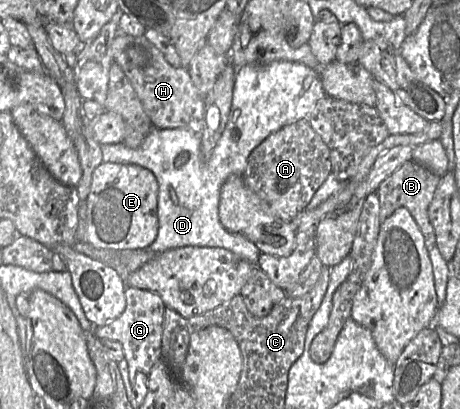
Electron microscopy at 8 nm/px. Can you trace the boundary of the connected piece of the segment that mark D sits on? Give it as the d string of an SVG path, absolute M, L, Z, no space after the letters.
M273 61L266 65L248 64L236 69L228 120L209 160L202 159L201 137L191 129L152 128L142 145L135 149L122 142L101 145L103 162L139 165L150 170L157 179L159 230L148 250L159 254L186 246L217 247L258 265L261 251L257 246L244 235L227 231L220 222L221 187L231 175L243 175L249 155L269 135L301 119L308 120L316 103L326 95L319 73L305 64L289 61Z

